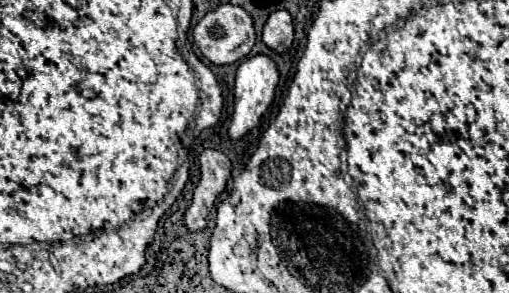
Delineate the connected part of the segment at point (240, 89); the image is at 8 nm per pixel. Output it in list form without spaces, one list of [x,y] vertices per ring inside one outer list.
[[[255,55],[245,59],[239,67],[237,67],[237,75],[235,75],[235,111],[231,117],[231,127],[229,127],[229,137],[231,139],[239,139],[243,137],[247,131],[251,131],[261,115],[269,109],[269,105],[275,99],[275,89],[279,83],[279,69],[277,63],[269,57],[269,55]]]

